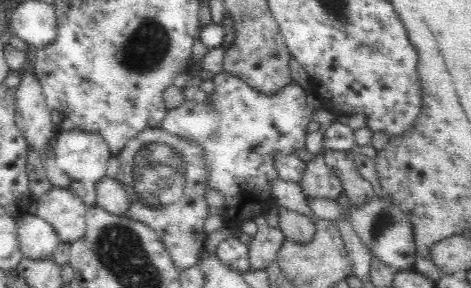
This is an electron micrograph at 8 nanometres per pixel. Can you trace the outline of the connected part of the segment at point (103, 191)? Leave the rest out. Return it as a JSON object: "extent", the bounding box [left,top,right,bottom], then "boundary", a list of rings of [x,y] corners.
{"extent":[95,175,129,215],"boundary":[[[109,175],[95,184],[95,204],[113,215],[126,215],[129,207],[128,194],[124,187]]]}

